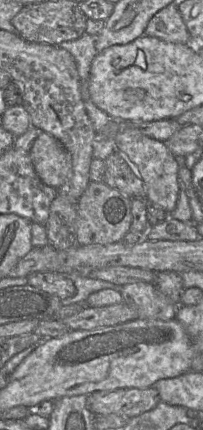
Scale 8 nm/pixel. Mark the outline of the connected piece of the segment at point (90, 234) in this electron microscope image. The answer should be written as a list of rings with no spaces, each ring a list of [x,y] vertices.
[[[91,181],[77,202],[76,244],[80,246],[108,245],[122,241],[130,232],[131,204],[132,198],[117,189],[109,187],[106,183]]]

